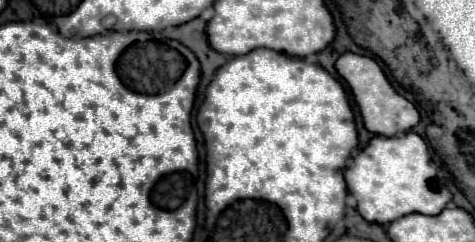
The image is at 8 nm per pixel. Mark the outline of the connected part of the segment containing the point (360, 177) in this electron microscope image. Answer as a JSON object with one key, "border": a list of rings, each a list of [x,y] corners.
{"border":[[[412,131],[400,137],[376,135],[344,171],[348,189],[358,201],[358,213],[378,225],[388,225],[410,213],[438,215],[452,201],[452,193],[446,185],[438,185],[436,175],[438,167],[430,159],[426,141]]]}

